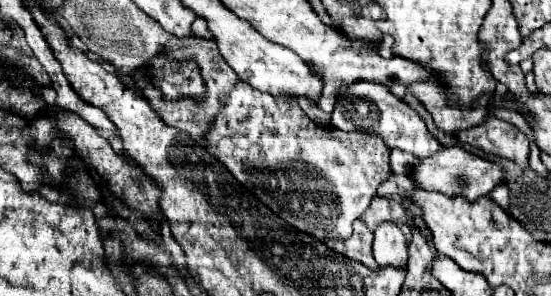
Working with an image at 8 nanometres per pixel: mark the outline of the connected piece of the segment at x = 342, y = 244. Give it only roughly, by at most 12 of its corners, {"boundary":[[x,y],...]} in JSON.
{"boundary":[[362,219],[354,221],[350,239],[326,241],[348,259],[378,267],[372,255],[372,231]]}

